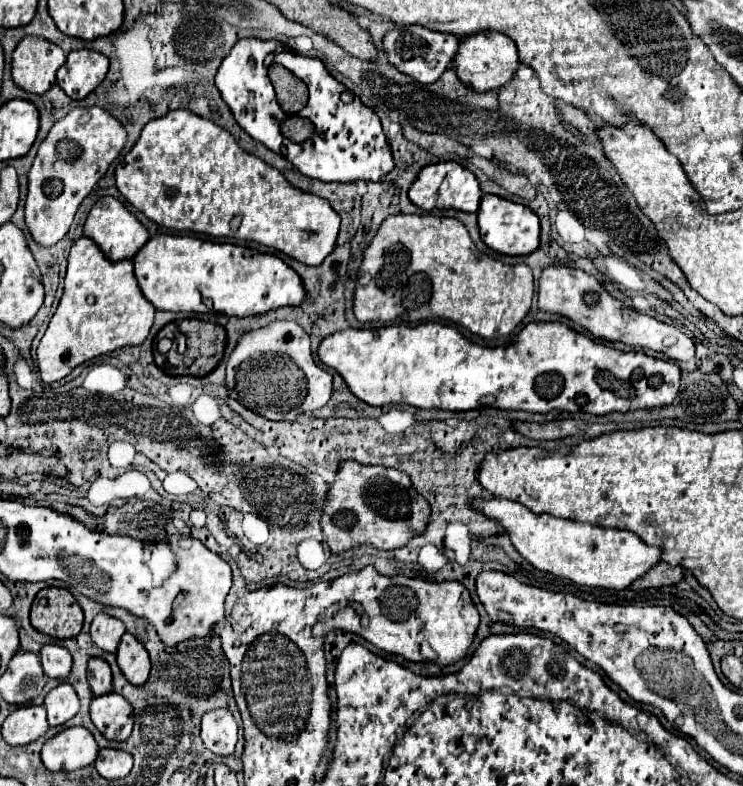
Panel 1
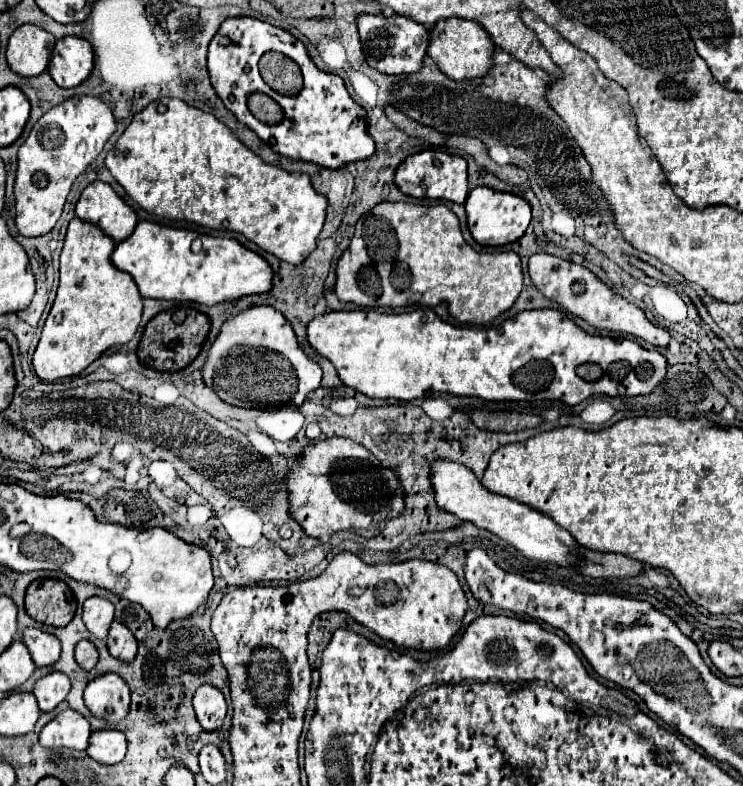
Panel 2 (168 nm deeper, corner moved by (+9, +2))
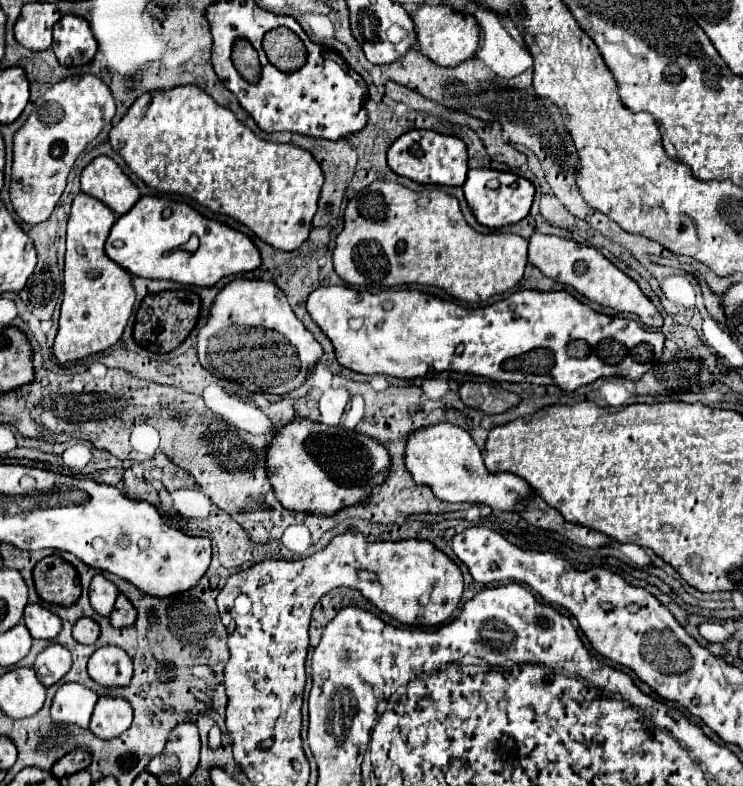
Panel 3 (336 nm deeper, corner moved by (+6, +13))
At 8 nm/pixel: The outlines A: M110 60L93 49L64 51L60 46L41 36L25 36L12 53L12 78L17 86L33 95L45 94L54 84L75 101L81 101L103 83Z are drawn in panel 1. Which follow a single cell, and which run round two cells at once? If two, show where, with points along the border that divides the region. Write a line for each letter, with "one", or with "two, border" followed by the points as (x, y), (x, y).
A: two, border (67, 52), (65, 54), (65, 61), (56, 70), (56, 82)

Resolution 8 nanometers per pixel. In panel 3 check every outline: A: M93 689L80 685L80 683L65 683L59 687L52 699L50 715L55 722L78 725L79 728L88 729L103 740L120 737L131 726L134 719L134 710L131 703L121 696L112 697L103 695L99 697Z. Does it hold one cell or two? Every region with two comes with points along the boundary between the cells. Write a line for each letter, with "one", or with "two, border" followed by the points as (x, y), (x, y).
A: two, border (99, 697), (91, 713), (90, 727)

